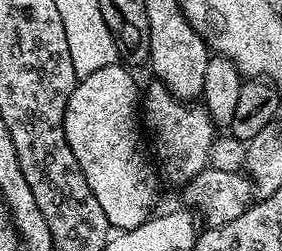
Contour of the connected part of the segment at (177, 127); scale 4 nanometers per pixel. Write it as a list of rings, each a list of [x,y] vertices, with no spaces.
[[[153,81],[146,91],[144,88],[143,98],[139,103],[139,115],[151,144],[152,154],[164,178],[166,175],[171,182],[184,185],[210,166],[209,154],[215,138],[215,128],[204,106],[193,101],[176,99],[164,84]]]

